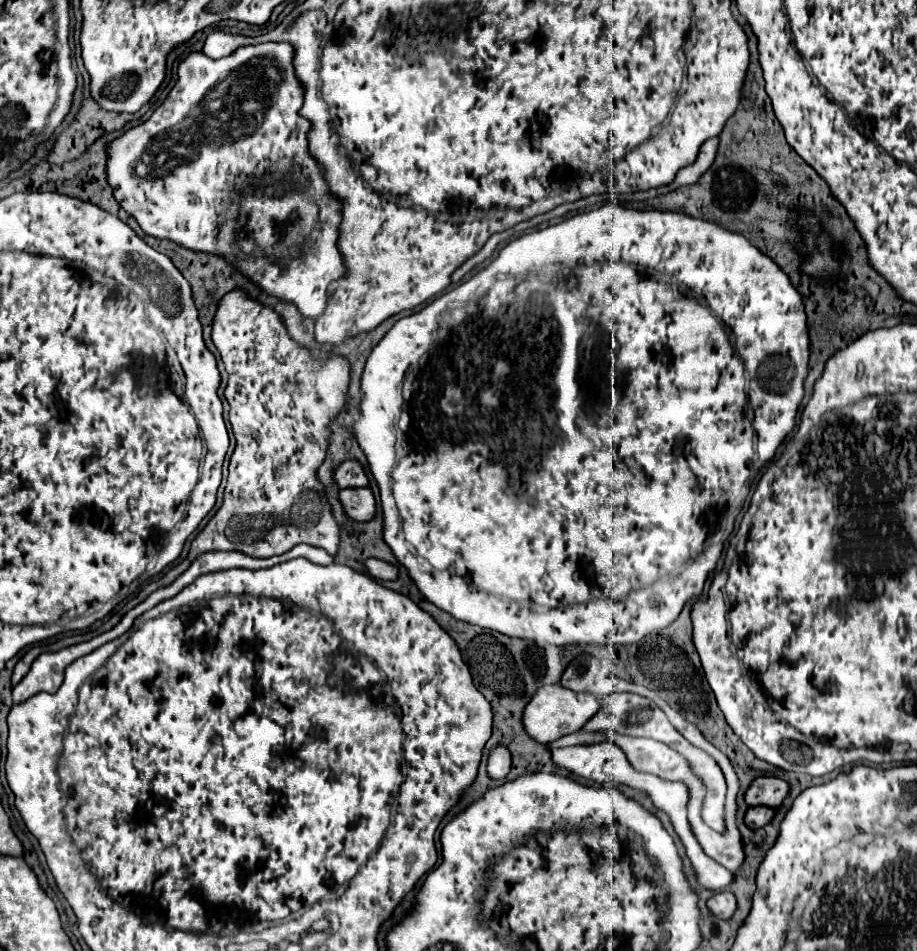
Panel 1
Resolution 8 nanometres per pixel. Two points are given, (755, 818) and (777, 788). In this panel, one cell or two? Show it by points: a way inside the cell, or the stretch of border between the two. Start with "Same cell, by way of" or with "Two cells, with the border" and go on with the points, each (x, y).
Two cells, with the border (750, 807), (766, 806), (775, 809)

